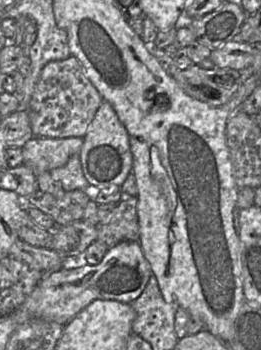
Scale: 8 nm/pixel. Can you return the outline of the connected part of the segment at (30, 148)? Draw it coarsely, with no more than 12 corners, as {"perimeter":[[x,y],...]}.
{"perimeter":[[33,137],[23,165],[36,174],[64,166],[79,154],[82,137]]}

